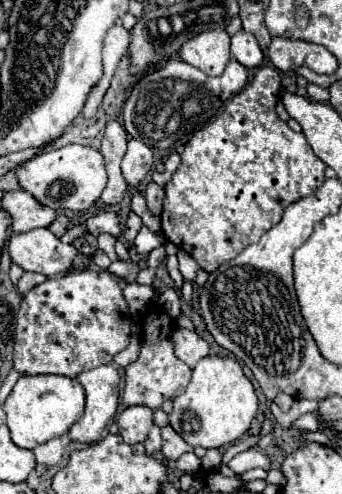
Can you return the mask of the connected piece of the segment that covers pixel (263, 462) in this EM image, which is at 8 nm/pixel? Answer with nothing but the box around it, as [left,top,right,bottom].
[228,448,270,474]

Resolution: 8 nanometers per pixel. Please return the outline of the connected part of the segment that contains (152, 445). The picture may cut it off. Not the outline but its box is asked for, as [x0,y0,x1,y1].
[144,424,162,454]

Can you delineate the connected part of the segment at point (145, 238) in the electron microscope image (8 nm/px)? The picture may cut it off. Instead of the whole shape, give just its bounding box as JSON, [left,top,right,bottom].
[138,226,160,254]

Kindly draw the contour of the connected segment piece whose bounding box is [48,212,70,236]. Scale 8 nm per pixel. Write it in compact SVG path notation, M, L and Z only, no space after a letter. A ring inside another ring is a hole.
M60 212L60 214L58 214L58 218L56 218L56 220L54 220L54 222L52 222L48 228L50 228L50 230L56 234L56 236L62 236L62 234L64 234L64 230L68 228L68 224L70 224L68 216L66 216L64 212Z

